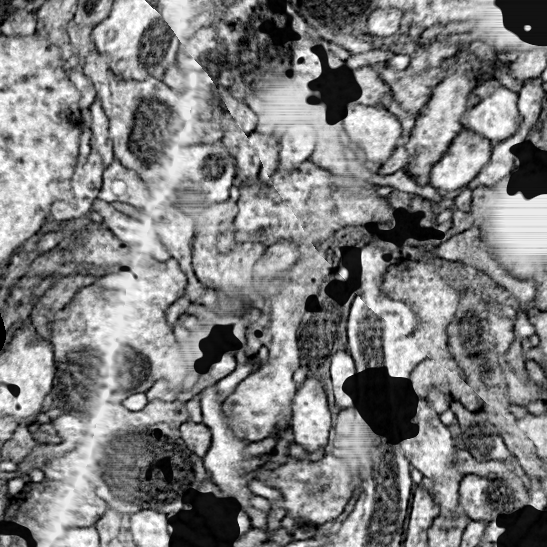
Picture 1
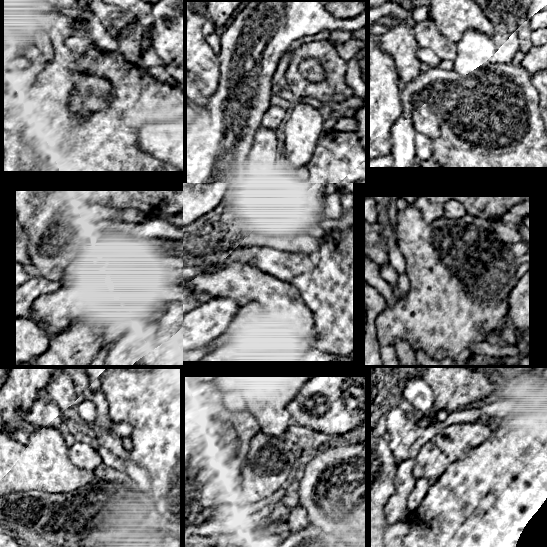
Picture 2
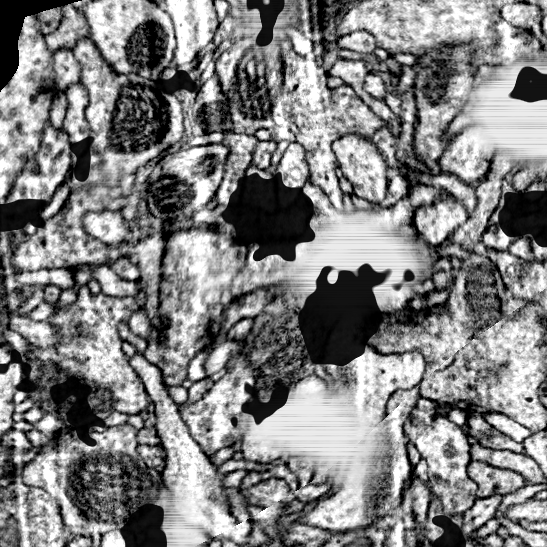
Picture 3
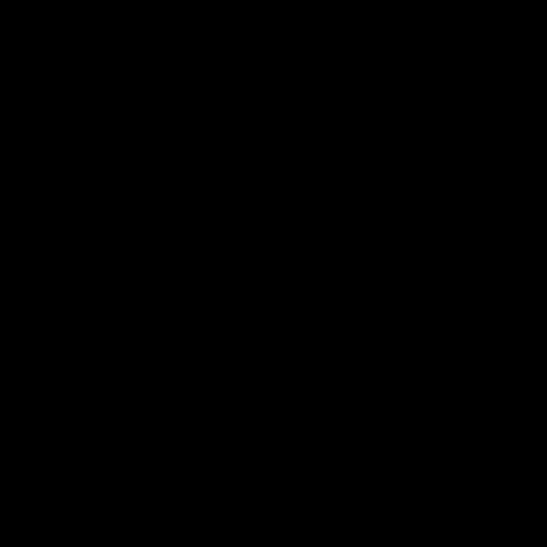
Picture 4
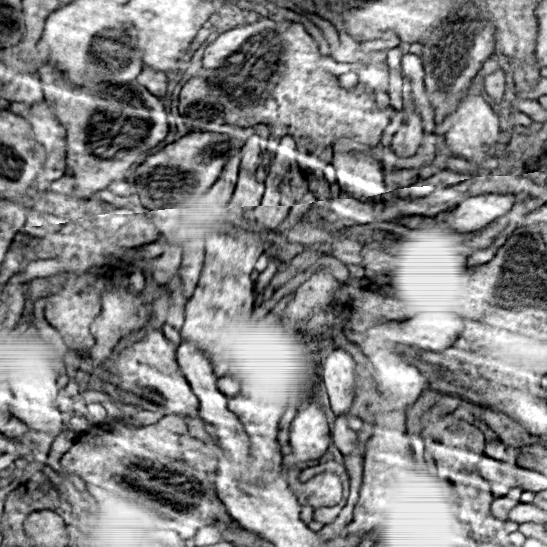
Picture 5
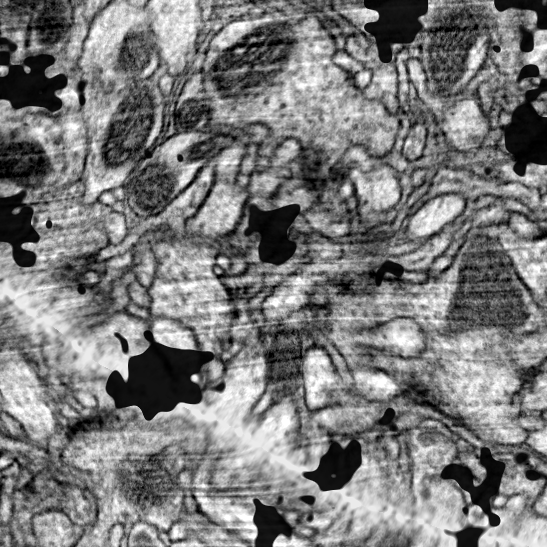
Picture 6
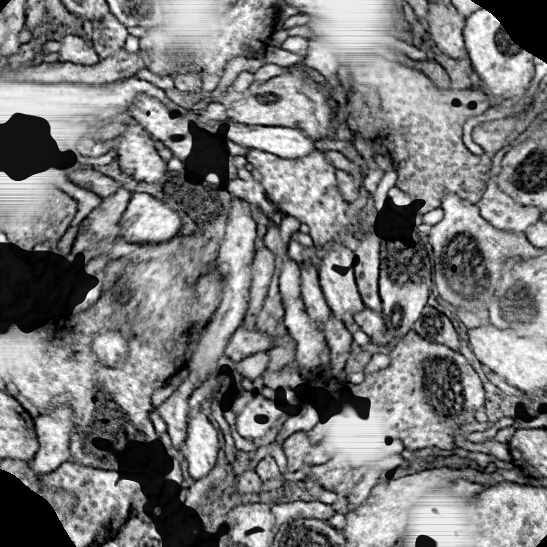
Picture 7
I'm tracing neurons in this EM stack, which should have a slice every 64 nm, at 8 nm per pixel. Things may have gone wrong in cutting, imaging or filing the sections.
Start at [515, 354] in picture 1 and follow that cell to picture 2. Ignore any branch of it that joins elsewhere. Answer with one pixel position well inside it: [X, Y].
[41, 39]

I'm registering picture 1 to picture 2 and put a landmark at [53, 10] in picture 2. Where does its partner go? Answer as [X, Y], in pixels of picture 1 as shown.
[520, 405]

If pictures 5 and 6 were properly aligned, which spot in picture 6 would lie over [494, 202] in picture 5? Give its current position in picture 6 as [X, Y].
[449, 200]

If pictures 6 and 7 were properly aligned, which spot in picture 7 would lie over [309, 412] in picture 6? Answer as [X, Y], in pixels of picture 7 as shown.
[135, 191]

